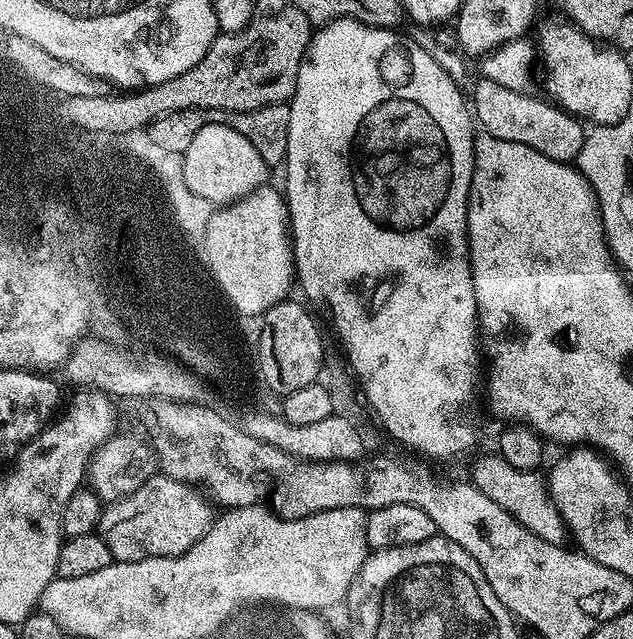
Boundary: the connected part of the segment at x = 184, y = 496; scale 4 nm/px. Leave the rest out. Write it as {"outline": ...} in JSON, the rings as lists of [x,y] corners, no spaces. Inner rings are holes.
{"outline":[[[156,474],[137,486],[133,494],[112,500],[104,507],[97,534],[105,546],[109,546],[115,562],[137,562],[150,556],[180,556],[211,528],[213,511],[210,507],[212,505],[192,485]]]}

